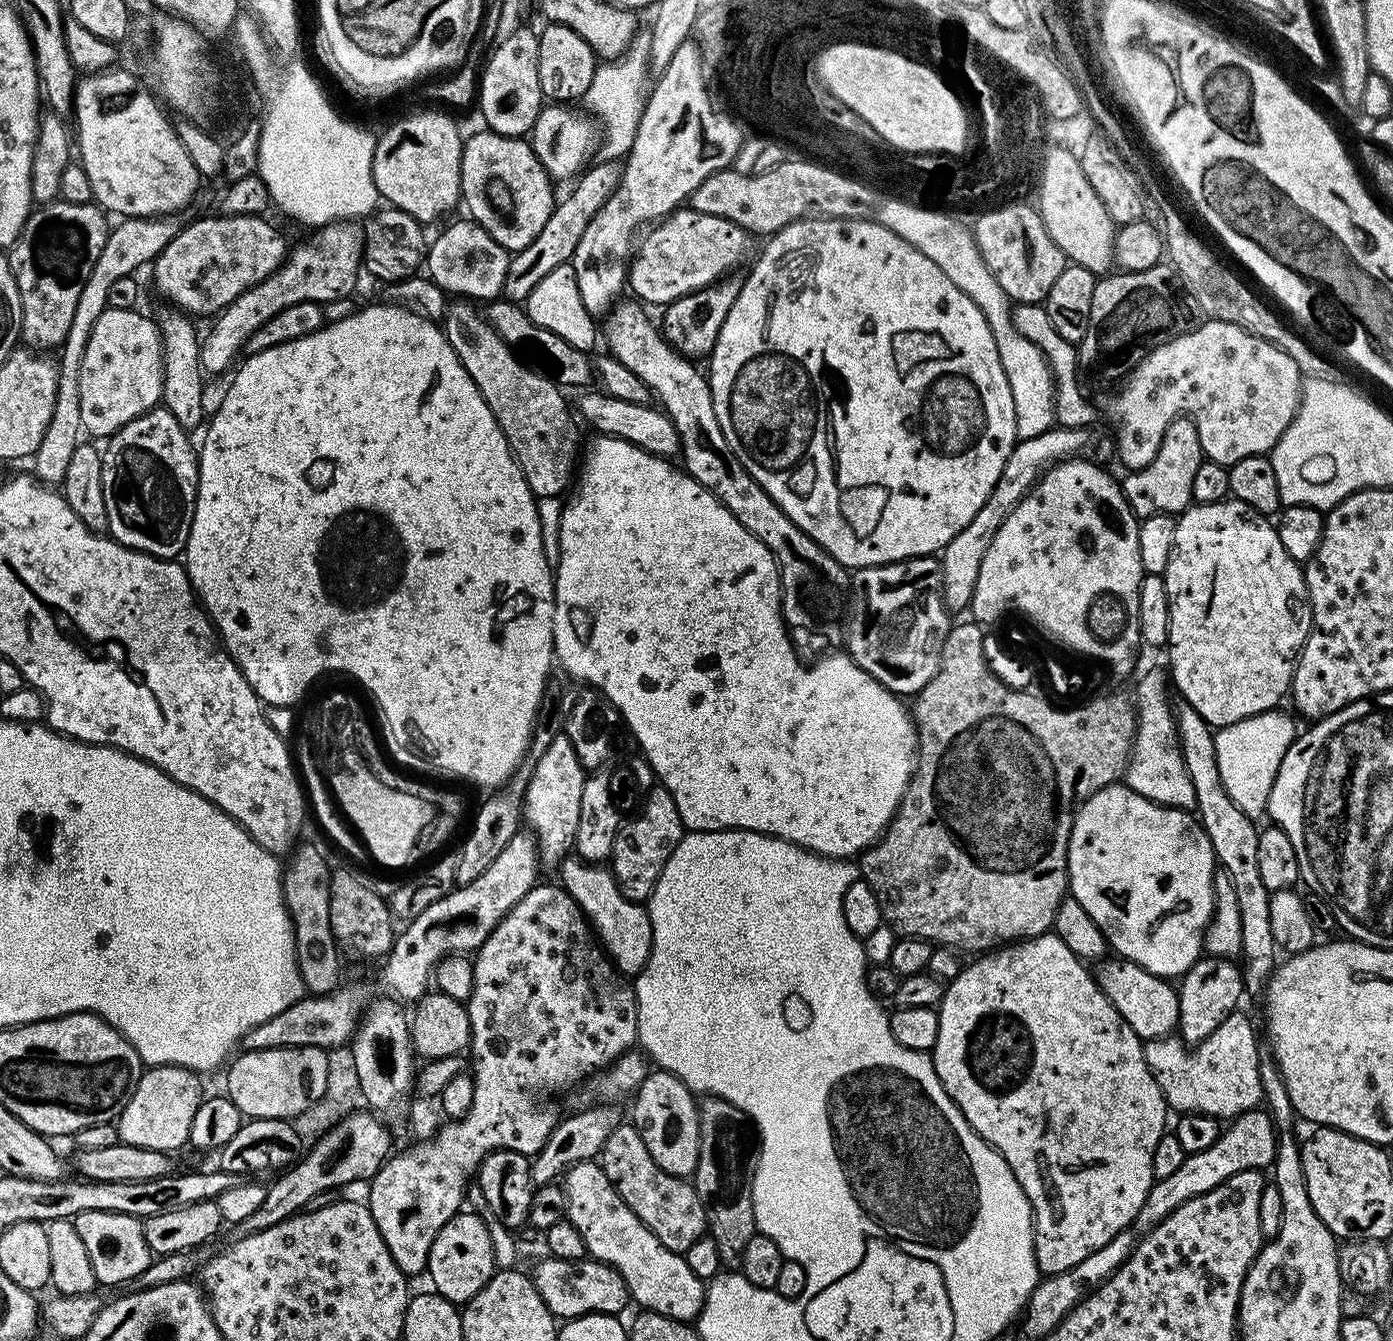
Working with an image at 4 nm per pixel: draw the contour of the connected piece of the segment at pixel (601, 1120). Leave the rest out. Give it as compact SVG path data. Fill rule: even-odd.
M605 1102L603 1104L589 1105L566 1119L564 1117L557 1123L556 1128L547 1139L546 1146L533 1157L532 1180L539 1187L553 1183L559 1175L566 1172L575 1164L582 1161L593 1161L606 1144L607 1138L613 1134L618 1125L624 1122L620 1104Z

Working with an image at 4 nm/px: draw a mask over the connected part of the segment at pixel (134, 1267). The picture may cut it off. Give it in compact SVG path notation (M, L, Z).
M86 1210L74 1218L74 1223L86 1246L90 1263L94 1265L97 1285L127 1285L135 1276L142 1274L142 1270L146 1270L146 1266L154 1259L154 1254L148 1249L144 1225L139 1216L106 1210Z

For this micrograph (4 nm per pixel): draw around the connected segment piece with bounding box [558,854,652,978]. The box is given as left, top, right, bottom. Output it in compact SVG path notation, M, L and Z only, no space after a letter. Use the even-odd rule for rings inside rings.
M569 855L559 866L559 883L576 900L599 945L613 966L625 978L635 978L646 966L652 953L652 920L643 903L626 898L612 877L611 867Z

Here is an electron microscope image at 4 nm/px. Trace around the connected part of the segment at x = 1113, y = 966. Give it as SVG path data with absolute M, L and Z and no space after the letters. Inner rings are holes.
M1106 958L1099 961L1092 973L1104 997L1118 1010L1119 1016L1141 1040L1147 1042L1163 1039L1177 1029L1180 1020L1179 993L1163 977L1152 975L1144 967L1123 958Z

